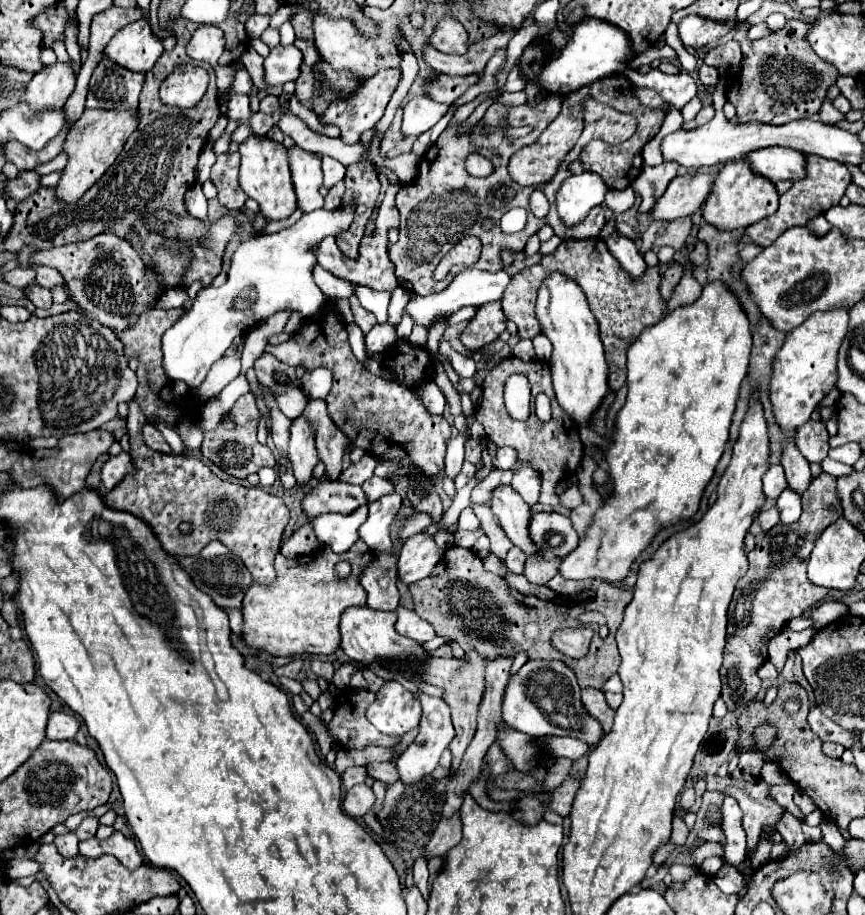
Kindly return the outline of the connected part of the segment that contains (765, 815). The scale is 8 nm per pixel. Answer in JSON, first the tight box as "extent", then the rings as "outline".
{"extent":[703,775,787,851],"outline":[[[703,775],[703,779],[707,783],[707,791],[721,791],[721,793],[737,799],[737,803],[743,811],[743,829],[747,836],[747,851],[756,847],[763,829],[767,829],[767,827],[777,829],[779,817],[787,811],[769,799],[769,785],[765,781],[743,783],[743,781],[735,781],[731,777],[721,779],[721,777],[709,777],[709,775]]]}

